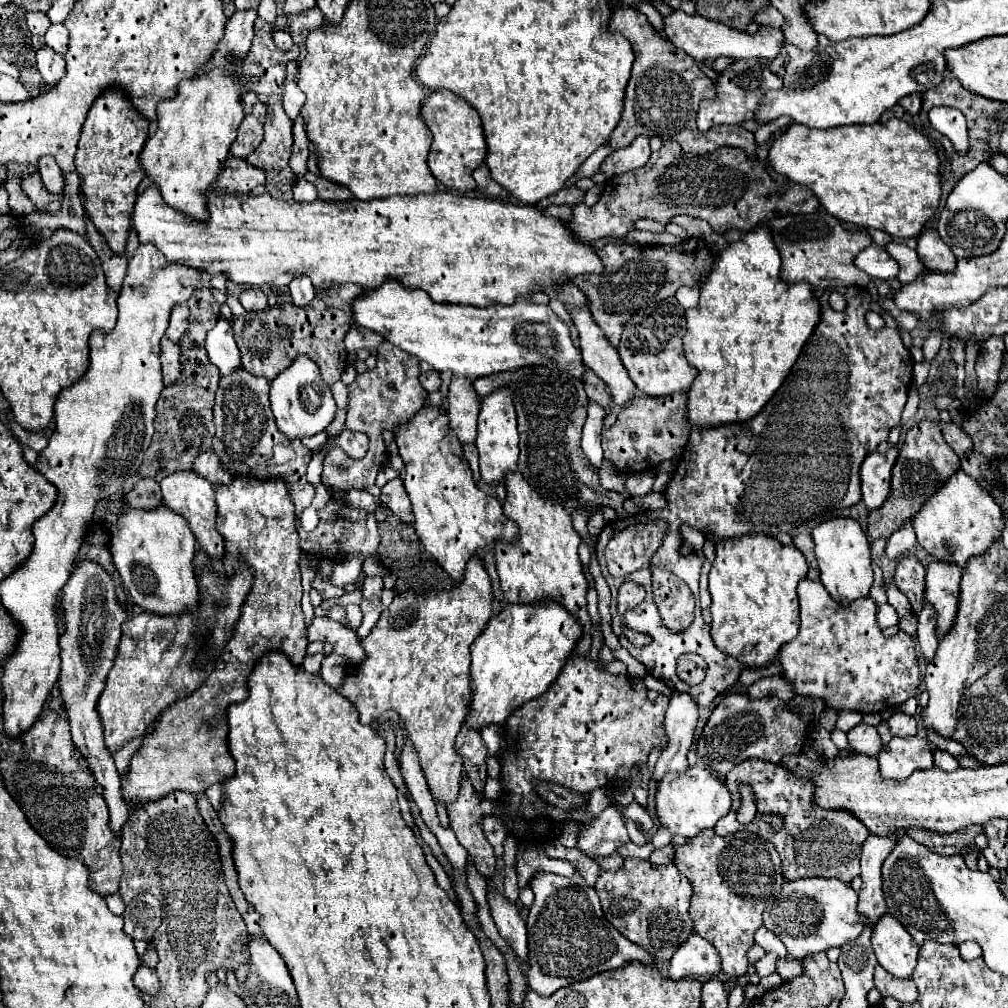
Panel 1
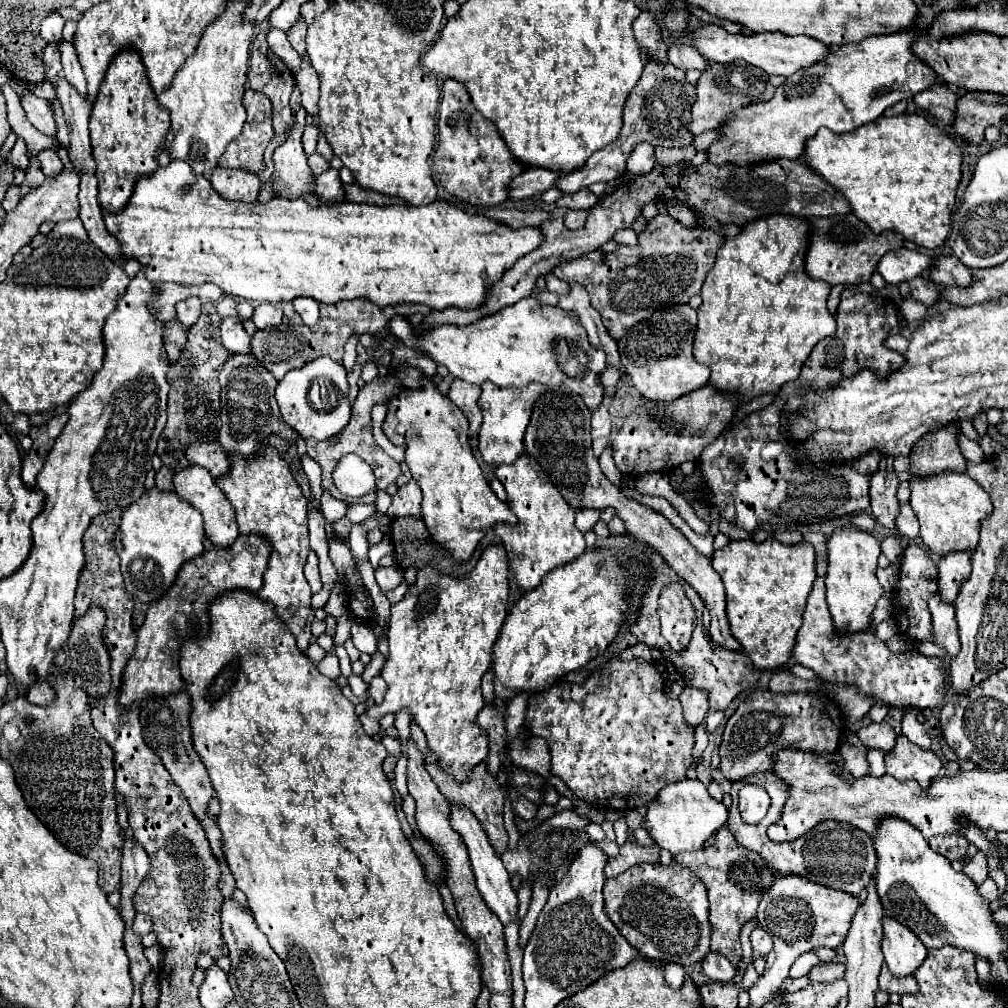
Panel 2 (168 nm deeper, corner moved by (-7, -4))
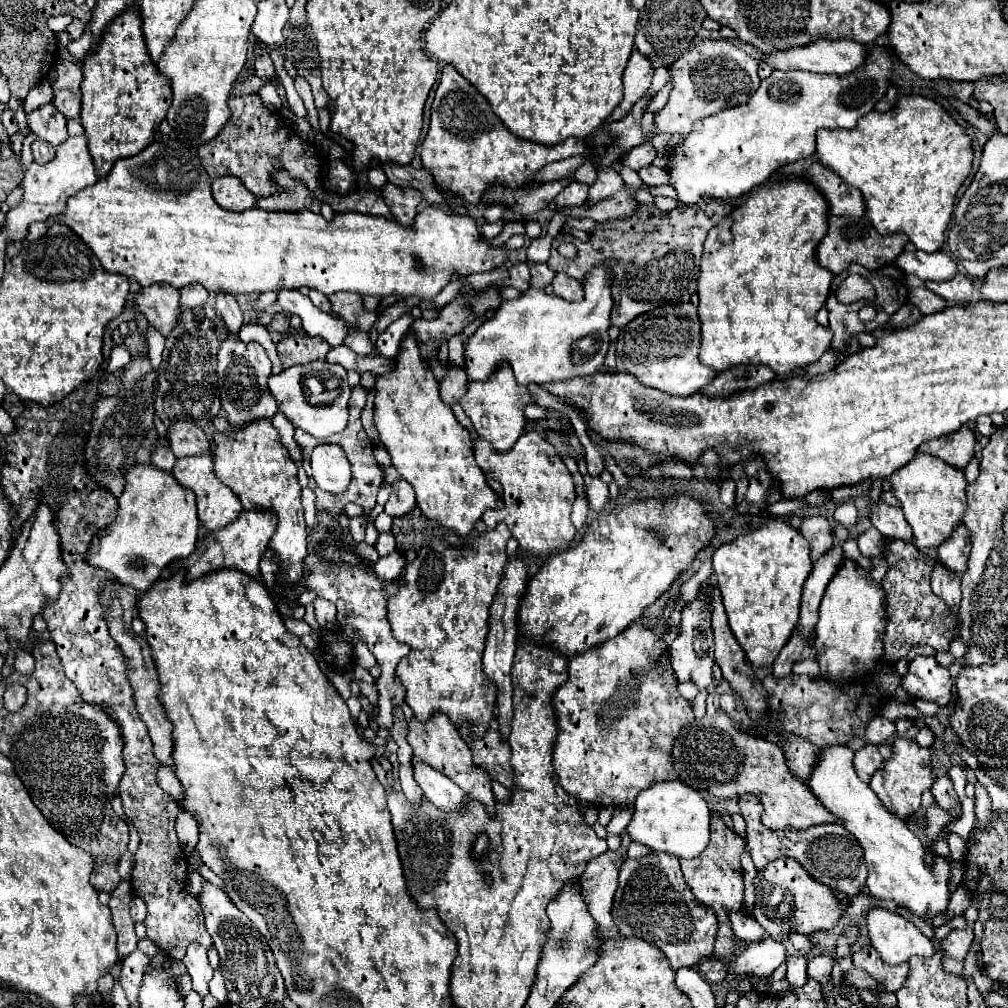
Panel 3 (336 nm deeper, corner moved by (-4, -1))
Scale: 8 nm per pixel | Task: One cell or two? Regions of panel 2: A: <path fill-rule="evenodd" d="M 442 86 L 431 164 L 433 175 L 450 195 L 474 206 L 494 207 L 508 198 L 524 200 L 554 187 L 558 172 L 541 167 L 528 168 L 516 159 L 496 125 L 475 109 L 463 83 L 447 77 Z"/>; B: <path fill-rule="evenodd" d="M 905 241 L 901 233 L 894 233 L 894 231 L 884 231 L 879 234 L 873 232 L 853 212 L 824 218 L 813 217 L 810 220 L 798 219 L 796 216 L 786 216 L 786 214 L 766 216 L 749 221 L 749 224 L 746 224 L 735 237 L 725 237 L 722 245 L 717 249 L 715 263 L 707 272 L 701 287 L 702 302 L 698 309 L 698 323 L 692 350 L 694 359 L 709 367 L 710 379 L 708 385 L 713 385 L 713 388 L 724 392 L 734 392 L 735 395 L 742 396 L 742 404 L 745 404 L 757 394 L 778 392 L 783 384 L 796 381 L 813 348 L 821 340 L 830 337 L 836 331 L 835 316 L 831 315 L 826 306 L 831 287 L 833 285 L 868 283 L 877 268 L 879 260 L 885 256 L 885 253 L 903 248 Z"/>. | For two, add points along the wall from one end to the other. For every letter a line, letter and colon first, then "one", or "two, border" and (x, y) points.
A: two, border (527, 168), (510, 183), (508, 188), (509, 197)
B: two, border (810, 220), (809, 242), (804, 256), (804, 268), (810, 276), (825, 280), (831, 286)

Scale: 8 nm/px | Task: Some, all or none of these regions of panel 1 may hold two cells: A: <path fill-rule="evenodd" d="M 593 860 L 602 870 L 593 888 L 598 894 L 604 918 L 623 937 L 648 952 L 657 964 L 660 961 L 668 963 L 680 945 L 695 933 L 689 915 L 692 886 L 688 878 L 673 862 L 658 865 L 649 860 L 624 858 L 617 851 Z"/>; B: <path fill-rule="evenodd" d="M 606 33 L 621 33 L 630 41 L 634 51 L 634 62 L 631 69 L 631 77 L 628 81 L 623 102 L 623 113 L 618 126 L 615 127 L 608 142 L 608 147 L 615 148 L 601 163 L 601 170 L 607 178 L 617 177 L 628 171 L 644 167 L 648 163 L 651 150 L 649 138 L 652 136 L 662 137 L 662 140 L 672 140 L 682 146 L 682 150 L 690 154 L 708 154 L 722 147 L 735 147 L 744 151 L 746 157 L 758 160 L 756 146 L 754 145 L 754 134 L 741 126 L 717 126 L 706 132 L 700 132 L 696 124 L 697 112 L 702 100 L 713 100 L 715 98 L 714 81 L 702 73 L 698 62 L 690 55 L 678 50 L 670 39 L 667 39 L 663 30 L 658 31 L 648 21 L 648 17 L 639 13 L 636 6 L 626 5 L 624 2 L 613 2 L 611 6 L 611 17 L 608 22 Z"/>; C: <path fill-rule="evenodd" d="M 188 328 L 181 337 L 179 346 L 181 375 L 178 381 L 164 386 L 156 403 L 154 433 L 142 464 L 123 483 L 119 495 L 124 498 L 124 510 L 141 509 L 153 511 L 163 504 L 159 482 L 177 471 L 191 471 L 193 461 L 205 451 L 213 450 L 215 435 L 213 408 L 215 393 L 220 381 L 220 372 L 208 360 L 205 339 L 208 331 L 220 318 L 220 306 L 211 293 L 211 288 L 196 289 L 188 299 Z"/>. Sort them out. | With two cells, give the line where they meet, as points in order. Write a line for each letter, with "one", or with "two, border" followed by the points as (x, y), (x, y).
A: two, border (625, 858), (617, 869), (602, 870)
B: two, border (649, 137), (640, 134), (624, 147), (615, 150)
C: two, border (158, 482), (150, 477), (142, 478), (122, 495)

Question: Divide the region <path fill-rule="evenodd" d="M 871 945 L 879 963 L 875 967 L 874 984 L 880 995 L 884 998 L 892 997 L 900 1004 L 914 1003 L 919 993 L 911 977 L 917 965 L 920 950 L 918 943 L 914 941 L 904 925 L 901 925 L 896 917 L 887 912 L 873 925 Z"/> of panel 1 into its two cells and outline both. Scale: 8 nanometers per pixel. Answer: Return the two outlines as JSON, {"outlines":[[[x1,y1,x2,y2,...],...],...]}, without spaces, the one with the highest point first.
{"outlines":[[[885,913,873,925,871,945,879,965,896,978,911,978,920,946,896,917]],[[879,964,875,967,874,984,882,997,892,997,900,1004,914,1003,919,994,911,978,896,978]]]}

